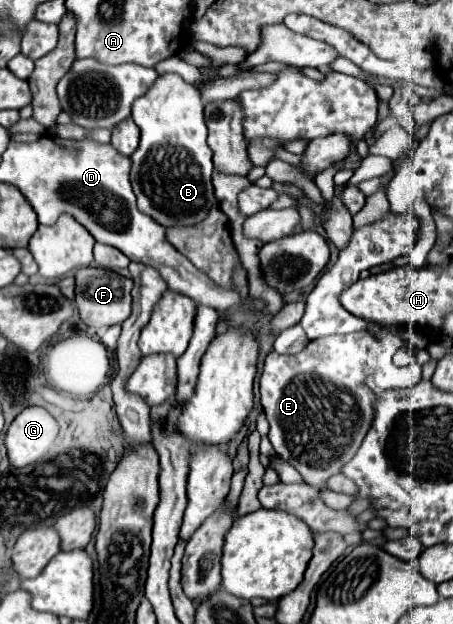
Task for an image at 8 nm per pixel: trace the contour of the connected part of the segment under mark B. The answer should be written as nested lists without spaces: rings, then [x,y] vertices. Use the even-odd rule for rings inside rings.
[[[161,75],[153,89],[133,103],[131,117],[141,129],[141,143],[131,155],[131,185],[141,213],[163,227],[199,225],[209,211],[217,207],[203,109],[197,87],[185,83],[179,75]]]

